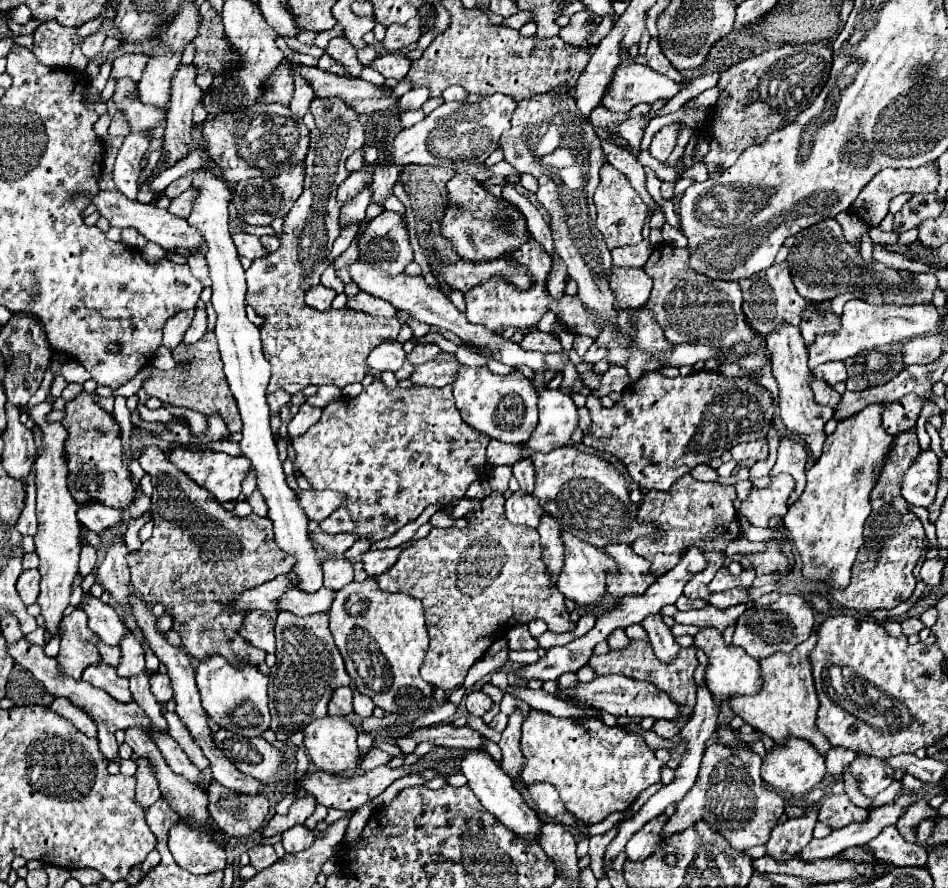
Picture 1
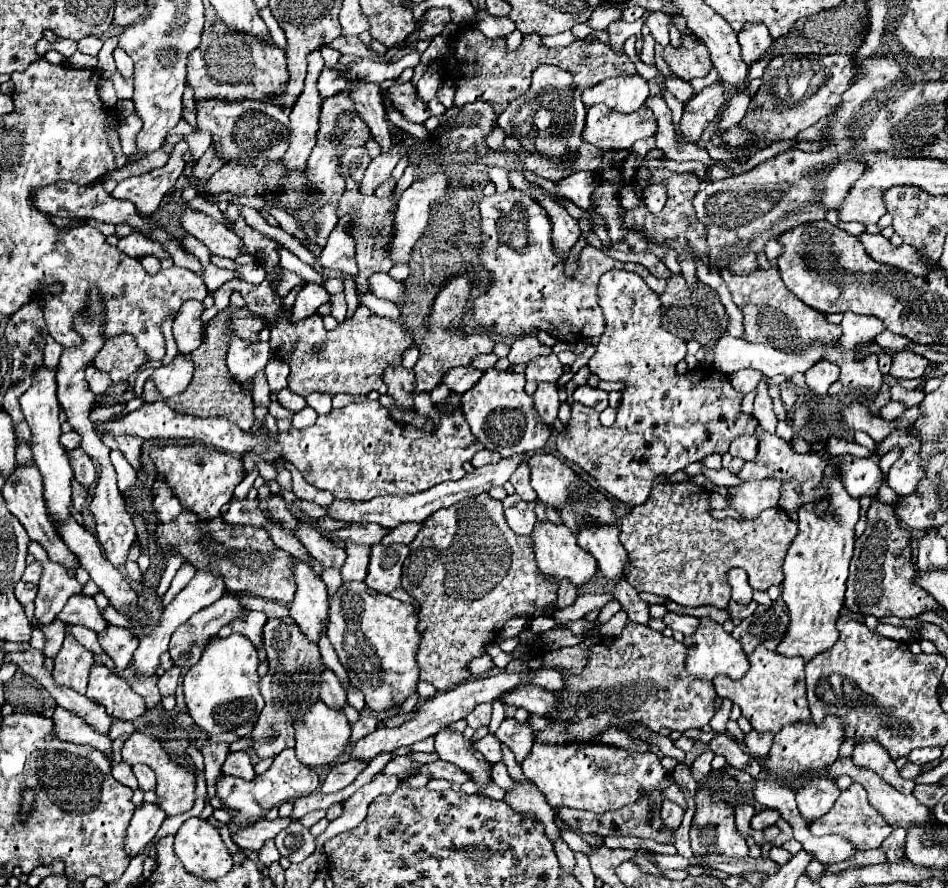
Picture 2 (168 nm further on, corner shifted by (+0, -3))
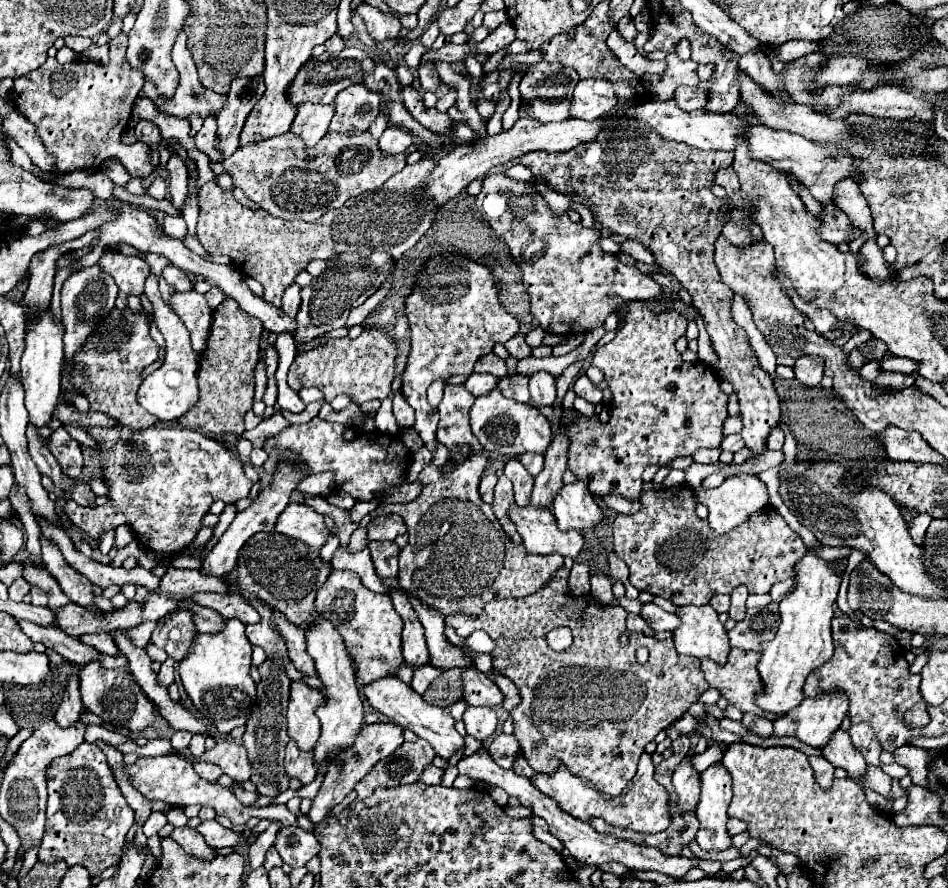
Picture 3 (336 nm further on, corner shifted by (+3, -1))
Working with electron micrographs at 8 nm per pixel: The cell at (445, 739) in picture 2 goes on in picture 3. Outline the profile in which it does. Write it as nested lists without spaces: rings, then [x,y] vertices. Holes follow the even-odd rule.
[[[388,676],[384,680],[376,680],[368,686],[364,686],[364,696],[368,698],[370,706],[376,708],[378,712],[382,712],[384,716],[388,716],[394,724],[402,726],[402,728],[410,728],[416,736],[428,740],[432,744],[432,748],[436,750],[436,754],[444,760],[452,758],[456,752],[460,752],[464,748],[464,738],[456,732],[454,728],[454,718],[450,714],[448,708],[440,708],[440,706],[430,706],[422,700],[420,694],[416,694],[408,684],[404,684],[400,678],[396,676]]]

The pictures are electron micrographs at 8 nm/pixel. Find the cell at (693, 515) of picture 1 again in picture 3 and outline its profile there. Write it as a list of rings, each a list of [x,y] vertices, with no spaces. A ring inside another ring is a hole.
[[[686,484],[642,492],[640,504],[640,512],[616,516],[614,552],[628,564],[634,588],[668,598],[676,606],[704,606],[712,596],[730,594],[738,584],[746,584],[750,594],[768,594],[776,582],[794,576],[792,564],[806,548],[772,506],[762,508],[734,530],[714,536],[708,522],[698,518],[696,494]]]

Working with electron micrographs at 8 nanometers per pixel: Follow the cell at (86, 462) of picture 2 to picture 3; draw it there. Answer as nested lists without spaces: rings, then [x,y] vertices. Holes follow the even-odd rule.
[[[62,426],[52,432],[48,448],[50,448],[50,452],[56,456],[56,460],[60,462],[62,470],[64,470],[68,476],[72,476],[74,480],[78,480],[78,478],[82,476],[84,460],[82,460],[80,444],[78,444]]]

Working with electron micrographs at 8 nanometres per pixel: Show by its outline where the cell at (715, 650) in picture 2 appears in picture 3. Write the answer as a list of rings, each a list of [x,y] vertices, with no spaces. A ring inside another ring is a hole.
[[[682,606],[678,608],[682,624],[674,630],[676,650],[682,656],[694,656],[698,660],[710,658],[716,664],[728,662],[728,632],[718,620],[716,610],[706,606]]]

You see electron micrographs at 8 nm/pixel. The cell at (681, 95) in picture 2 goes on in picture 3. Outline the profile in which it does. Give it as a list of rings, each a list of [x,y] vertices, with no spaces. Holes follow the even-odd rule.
[[[678,86],[674,100],[680,108],[692,112],[700,110],[706,104],[706,88],[690,88],[690,86]]]

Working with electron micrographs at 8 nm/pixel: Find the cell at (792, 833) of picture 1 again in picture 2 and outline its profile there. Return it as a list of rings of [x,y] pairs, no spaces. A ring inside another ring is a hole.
[[[823,774],[815,778],[805,778],[797,790],[797,806],[801,816],[811,822],[827,814],[839,794],[841,790],[837,788],[833,778],[827,778]]]

